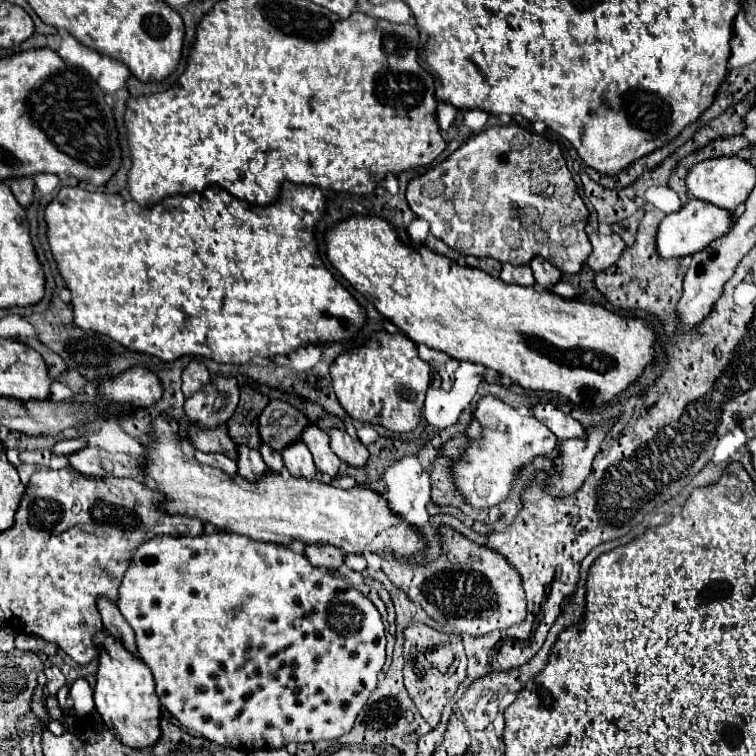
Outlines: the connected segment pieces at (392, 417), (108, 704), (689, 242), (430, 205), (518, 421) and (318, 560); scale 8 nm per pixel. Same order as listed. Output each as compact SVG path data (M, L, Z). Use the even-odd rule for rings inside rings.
M372 332L366 344L342 352L330 366L332 386L342 408L354 420L380 424L392 432L414 430L430 384L430 366L420 360L416 344L400 332Z
M96 632L92 640L96 642L96 648L102 648L98 654L94 686L96 712L122 744L128 744L130 748L146 748L154 744L160 736L160 700L154 692L150 668L146 668L146 664L142 664L138 656L126 650L124 644L110 632Z
M700 200L686 202L678 212L664 216L656 232L656 252L662 258L682 258L706 248L712 240L724 236L732 226L732 218L726 210L716 208L714 204L704 204Z
M488 126L480 134L470 136L446 160L412 178L406 188L406 200L410 210L430 224L430 232L436 238L464 256L494 258L502 264L510 262L516 266L528 264L534 256L542 256L564 274L576 274L592 250L588 234L584 232L588 210L558 144L520 126Z
M490 394L478 400L472 418L480 422L482 436L468 440L466 448L450 464L450 474L466 504L472 508L492 508L506 500L520 476L520 470L534 458L548 456L556 448L558 440L534 416L522 416L510 404Z
M306 544L304 554L310 560L310 564L314 564L318 568L336 570L344 562L344 554L338 552L338 548L330 546L330 544Z

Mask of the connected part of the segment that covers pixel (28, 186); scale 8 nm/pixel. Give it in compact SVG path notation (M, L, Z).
M18 178L18 180L10 180L10 190L12 190L14 198L18 200L18 204L26 208L26 206L32 202L34 180L32 180L32 178Z

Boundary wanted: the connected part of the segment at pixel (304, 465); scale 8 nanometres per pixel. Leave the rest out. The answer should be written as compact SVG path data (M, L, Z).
M296 440L294 444L286 446L286 450L282 450L282 458L284 458L284 466L290 470L292 476L306 476L308 480L316 476L312 454L302 440Z

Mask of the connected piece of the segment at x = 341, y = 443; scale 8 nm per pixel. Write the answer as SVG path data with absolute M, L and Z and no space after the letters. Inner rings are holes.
M338 428L328 430L328 436L330 436L330 448L342 462L354 468L362 468L366 464L368 448L362 442L354 440L348 432L338 430Z

